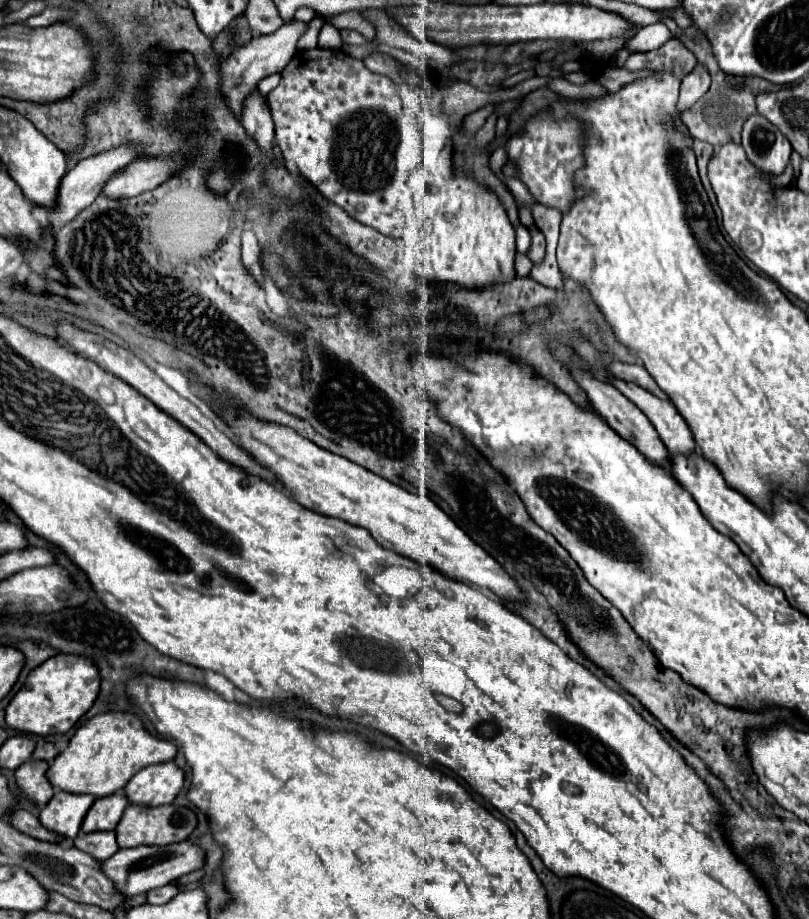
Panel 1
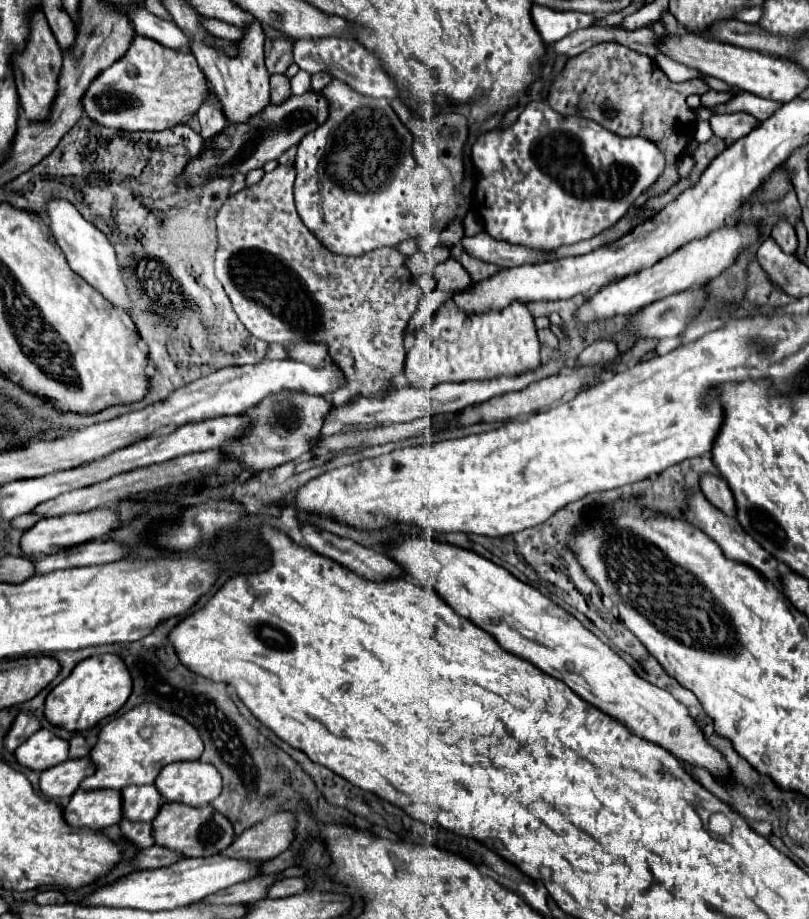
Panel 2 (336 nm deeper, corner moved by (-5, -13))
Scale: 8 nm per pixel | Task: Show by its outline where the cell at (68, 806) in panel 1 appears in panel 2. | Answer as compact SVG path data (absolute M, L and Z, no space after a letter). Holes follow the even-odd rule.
M77 789L65 807L65 821L73 827L105 829L121 819L121 791L117 789Z

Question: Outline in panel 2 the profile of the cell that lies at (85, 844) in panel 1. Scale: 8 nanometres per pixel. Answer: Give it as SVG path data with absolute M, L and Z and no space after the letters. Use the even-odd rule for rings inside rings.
M123 819L119 825L121 825L121 831L123 831L123 835L125 835L129 841L133 841L137 847L145 849L145 847L151 847L151 845L155 843L155 839L153 839L153 827L151 827L151 823Z

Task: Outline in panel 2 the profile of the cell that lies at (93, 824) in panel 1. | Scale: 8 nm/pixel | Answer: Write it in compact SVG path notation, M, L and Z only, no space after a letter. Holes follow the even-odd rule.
M127 785L121 793L123 817L129 817L129 821L153 821L163 805L155 785Z

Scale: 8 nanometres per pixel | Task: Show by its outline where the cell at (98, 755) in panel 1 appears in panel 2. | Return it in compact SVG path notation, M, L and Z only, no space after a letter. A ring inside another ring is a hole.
M141 703L127 713L111 719L99 733L99 741L91 751L97 771L85 777L81 789L123 789L125 785L149 785L159 771L175 761L199 759L203 741L197 729L183 717L169 713L153 703Z

